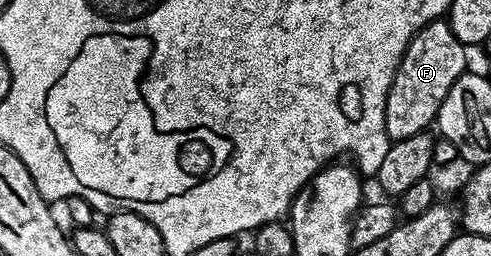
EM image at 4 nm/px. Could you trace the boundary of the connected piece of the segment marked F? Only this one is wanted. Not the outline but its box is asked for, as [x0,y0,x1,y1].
[386,20,469,142]

